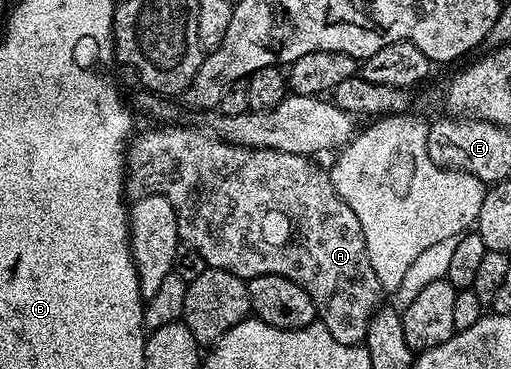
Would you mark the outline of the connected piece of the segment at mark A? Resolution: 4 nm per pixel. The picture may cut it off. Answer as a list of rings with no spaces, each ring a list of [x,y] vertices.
[[[167,124],[162,129],[150,129],[147,133],[139,132],[137,136],[129,142],[126,155],[126,195],[127,198],[137,199],[148,195],[164,195],[168,203],[176,211],[176,223],[178,224],[178,240],[185,248],[200,251],[200,255],[211,269],[223,269],[232,275],[249,279],[260,275],[280,275],[292,279],[312,299],[312,303],[318,309],[317,320],[336,339],[345,345],[362,345],[366,339],[368,323],[372,315],[380,307],[378,301],[384,297],[382,284],[376,279],[376,271],[372,271],[372,263],[368,263],[368,251],[364,243],[364,231],[360,227],[360,219],[356,219],[352,207],[340,199],[340,195],[334,189],[334,184],[330,182],[330,174],[325,168],[313,165],[309,156],[301,153],[281,153],[275,149],[249,149],[243,145],[233,145],[231,141],[223,141],[217,135],[209,132],[201,133],[198,129],[185,129],[182,125]]]

